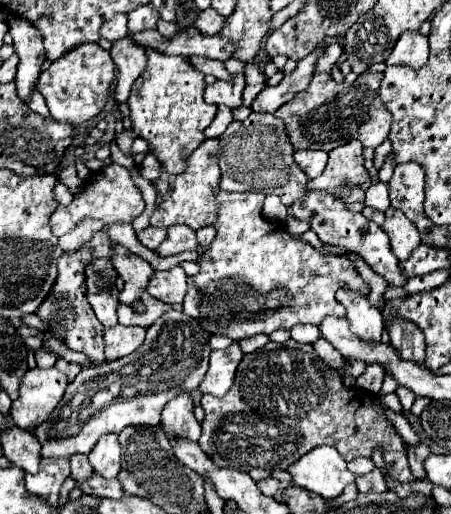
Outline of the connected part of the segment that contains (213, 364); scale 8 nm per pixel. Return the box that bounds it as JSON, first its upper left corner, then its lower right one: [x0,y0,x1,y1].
[198,342,244,396]

